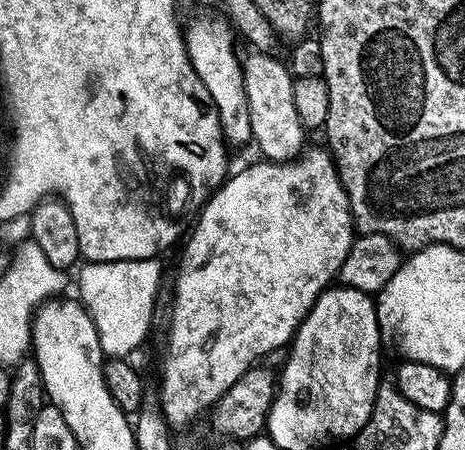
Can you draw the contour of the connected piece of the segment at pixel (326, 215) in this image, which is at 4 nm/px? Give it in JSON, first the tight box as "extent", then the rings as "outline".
{"extent":[157,147,357,427],"outline":[[[323,147],[306,148],[293,161],[259,159],[256,165],[251,165],[240,173],[232,172],[227,180],[207,198],[207,204],[199,210],[197,220],[199,222],[196,223],[191,238],[189,238],[190,233],[186,238],[187,246],[184,247],[183,258],[179,261],[179,278],[175,281],[175,302],[171,305],[171,326],[167,329],[167,354],[163,357],[163,378],[157,381],[160,407],[171,427],[187,425],[202,413],[203,417],[225,395],[229,387],[260,360],[258,357],[263,357],[266,353],[281,348],[282,345],[284,348],[290,342],[299,330],[299,324],[313,307],[313,303],[321,296],[323,290],[338,278],[341,263],[345,263],[345,255],[349,255],[349,247],[357,236],[355,220],[351,217],[349,199],[339,178],[335,158]]]}

